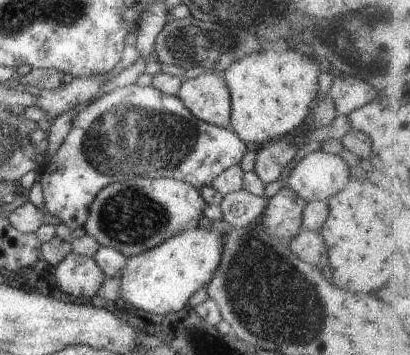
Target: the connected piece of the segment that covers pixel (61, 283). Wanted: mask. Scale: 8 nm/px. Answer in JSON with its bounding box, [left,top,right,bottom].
[56,252,105,299]

